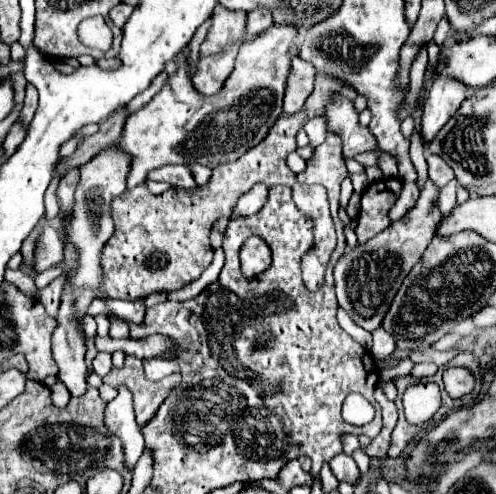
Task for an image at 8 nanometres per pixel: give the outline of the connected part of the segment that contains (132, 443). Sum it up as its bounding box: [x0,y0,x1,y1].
[106,388,144,470]

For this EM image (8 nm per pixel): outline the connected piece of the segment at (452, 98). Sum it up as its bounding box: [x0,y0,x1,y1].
[422,76,466,142]

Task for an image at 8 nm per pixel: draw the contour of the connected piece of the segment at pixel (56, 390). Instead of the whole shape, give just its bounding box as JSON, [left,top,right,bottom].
[50,379,70,408]

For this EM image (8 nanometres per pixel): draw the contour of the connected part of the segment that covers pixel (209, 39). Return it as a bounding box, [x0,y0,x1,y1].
[200,4,246,56]

